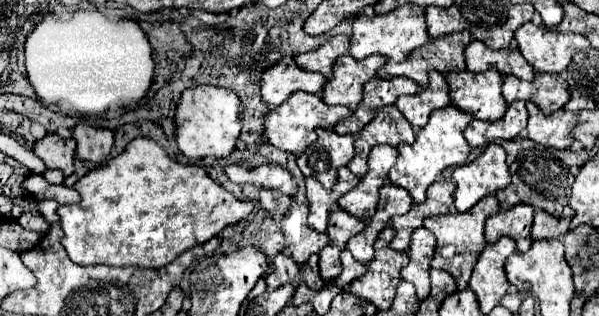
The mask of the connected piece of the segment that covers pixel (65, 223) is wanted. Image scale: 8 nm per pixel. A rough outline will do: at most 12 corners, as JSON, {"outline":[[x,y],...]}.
{"outline":[[132,139],[74,183],[80,265],[164,267],[246,219],[198,165]]}

